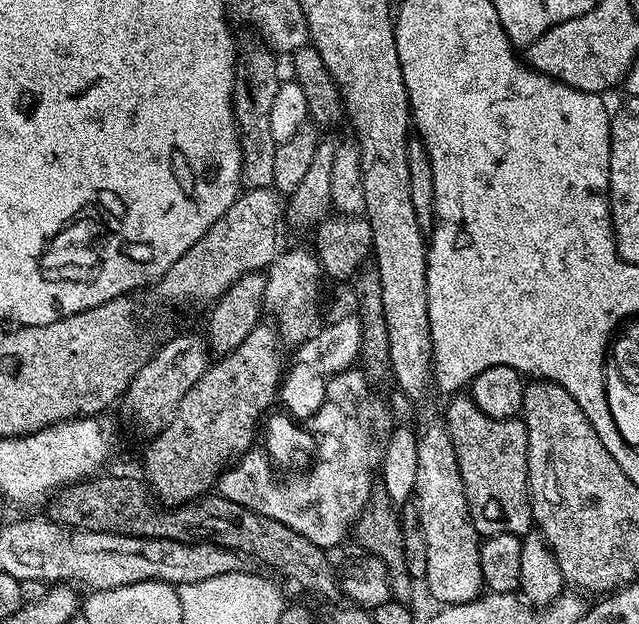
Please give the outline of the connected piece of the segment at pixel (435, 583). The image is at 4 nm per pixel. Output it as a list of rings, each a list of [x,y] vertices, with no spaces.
[[[436,418],[436,420],[424,420],[420,424],[420,432],[418,428],[418,435],[414,440],[414,447],[418,450],[418,478],[416,479],[416,490],[414,493],[414,499],[418,506],[418,514],[420,515],[420,525],[422,526],[422,534],[426,534],[426,574],[423,578],[423,583],[428,584],[428,592],[437,600],[437,605],[447,606],[449,604],[465,604],[471,600],[475,600],[477,596],[481,595],[484,588],[484,579],[482,578],[482,566],[480,565],[480,545],[482,543],[482,537],[479,532],[476,531],[474,525],[472,525],[472,519],[468,513],[468,503],[466,502],[466,494],[464,493],[464,487],[462,486],[462,478],[460,477],[460,471],[458,470],[458,458],[454,454],[454,446],[452,445],[452,439],[448,433],[448,429],[443,419]]]

